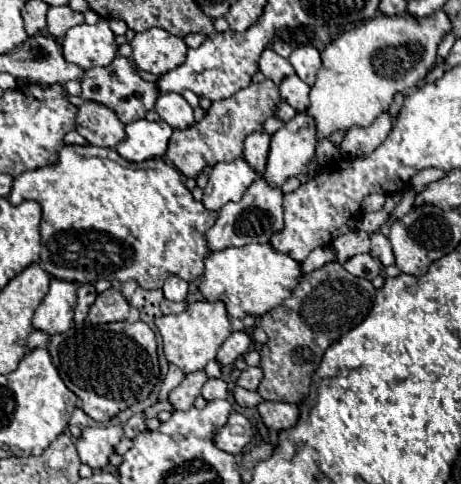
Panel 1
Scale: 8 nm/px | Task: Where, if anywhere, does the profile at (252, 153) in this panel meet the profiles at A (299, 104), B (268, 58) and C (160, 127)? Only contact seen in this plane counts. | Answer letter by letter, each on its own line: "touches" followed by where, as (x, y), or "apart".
A: apart
B: apart
C: apart

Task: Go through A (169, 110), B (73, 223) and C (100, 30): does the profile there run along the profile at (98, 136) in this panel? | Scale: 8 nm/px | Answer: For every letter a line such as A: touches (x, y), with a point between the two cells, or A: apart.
A: apart
B: touches (101, 146)
C: apart

